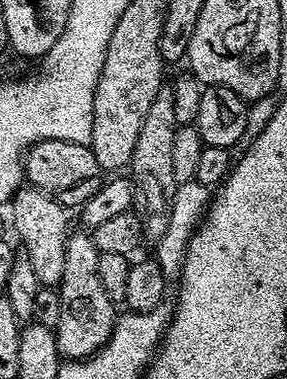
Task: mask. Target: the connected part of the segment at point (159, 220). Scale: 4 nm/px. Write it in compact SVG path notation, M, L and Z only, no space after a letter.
M163 89L152 101L144 125L140 125L140 137L136 137L136 149L132 149L128 178L134 188L133 210L142 221L142 238L147 244L157 244L170 220L170 205L174 201L176 184L172 173L172 141L180 126L178 111L174 108L174 95Z

